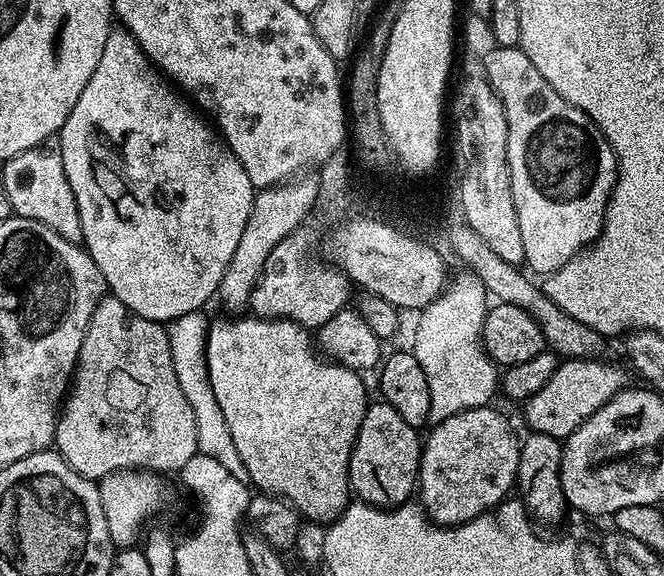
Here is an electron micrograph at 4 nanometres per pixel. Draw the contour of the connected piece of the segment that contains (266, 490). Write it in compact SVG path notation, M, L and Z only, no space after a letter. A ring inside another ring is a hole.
M251 314L241 315L239 318L224 318L228 320L213 319L208 326L208 341L206 342L206 366L208 367L208 387L211 399L216 400L220 407L220 416L228 427L228 436L236 447L236 456L240 459L242 467L248 471L247 479L253 489L261 493L278 496L288 501L305 521L317 520L320 526L327 526L337 520L350 503L350 485L348 482L348 463L360 423L370 403L370 392L364 386L364 377L361 373L350 370L346 366L329 362L318 351L317 345L310 337L309 329L303 328L292 320L261 320Z

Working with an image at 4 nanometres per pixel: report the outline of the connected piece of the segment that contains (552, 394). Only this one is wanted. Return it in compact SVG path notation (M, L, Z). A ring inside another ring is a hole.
M600 358L561 359L554 374L550 374L550 382L546 382L538 394L523 401L524 420L529 424L527 427L533 432L550 434L555 440L564 442L567 436L574 435L583 424L585 427L599 408L613 403L625 391L623 388L628 384L628 376L618 365L603 364L602 361Z

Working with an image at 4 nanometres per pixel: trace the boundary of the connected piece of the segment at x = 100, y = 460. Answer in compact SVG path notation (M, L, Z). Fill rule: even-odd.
M103 296L82 338L76 371L56 417L55 451L75 472L97 482L131 468L176 474L198 454L196 412L178 386L167 327L134 314L117 296Z

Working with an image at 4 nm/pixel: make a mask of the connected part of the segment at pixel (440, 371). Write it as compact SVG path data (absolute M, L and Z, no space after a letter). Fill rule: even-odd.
M461 271L456 281L445 287L440 297L430 302L423 309L418 327L417 341L414 343L412 355L418 358L418 366L422 366L422 374L426 374L426 386L432 391L429 421L439 422L450 418L450 414L482 407L493 403L492 395L498 392L498 365L486 354L484 343L481 342L484 315L490 307L490 297L484 289L484 283L472 272Z

